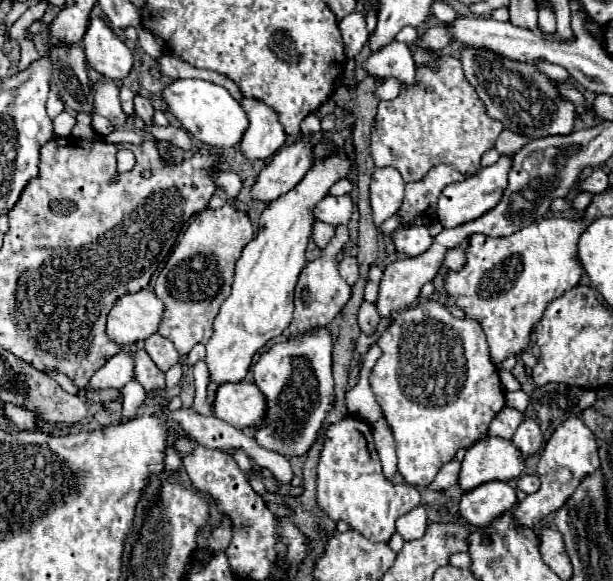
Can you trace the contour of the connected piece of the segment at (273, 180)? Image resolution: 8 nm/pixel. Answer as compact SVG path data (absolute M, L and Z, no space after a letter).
M298 141L284 145L256 177L250 189L250 197L254 201L270 205L278 197L294 189L294 185L298 185L298 181L302 181L302 177L308 173L310 165L312 149L308 143Z

